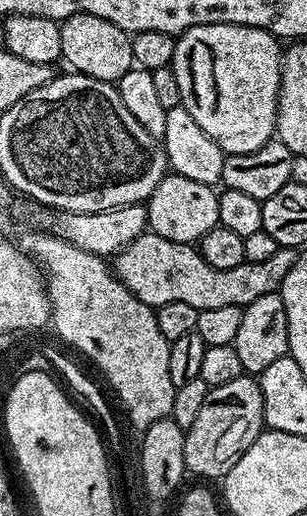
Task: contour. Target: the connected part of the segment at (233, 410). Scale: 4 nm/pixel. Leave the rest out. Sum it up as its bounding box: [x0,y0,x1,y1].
[183,375,264,479]

